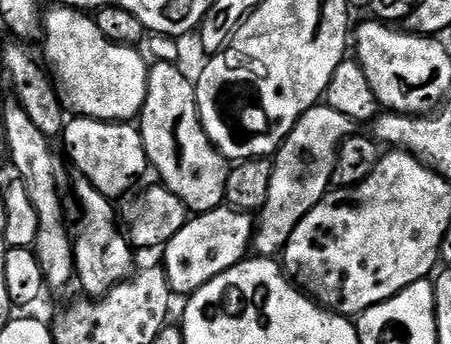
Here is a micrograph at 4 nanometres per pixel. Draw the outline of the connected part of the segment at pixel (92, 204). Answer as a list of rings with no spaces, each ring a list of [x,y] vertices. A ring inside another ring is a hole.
[[[77,180],[76,197],[80,200],[80,218],[75,218],[72,234],[72,254],[76,264],[75,280],[85,289],[89,298],[104,297],[116,285],[127,281],[134,272],[131,241],[116,226],[116,209],[111,200],[103,197],[90,182]]]

